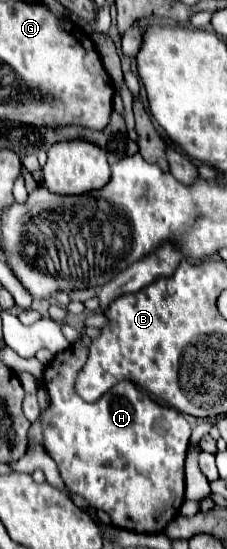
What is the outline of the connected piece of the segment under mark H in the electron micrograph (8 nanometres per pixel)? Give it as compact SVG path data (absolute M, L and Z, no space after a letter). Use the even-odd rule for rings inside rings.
M75 341L71 349L63 351L45 369L45 385L51 397L51 405L43 415L45 451L59 467L65 485L83 495L93 509L101 509L111 517L111 523L119 529L135 533L161 533L165 525L179 513L185 493L185 453L191 435L191 427L185 417L171 407L155 403L147 393L133 383L121 381L99 401L87 403L75 393L75 375L87 361L87 349L81 341Z

